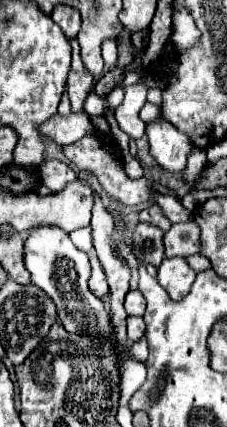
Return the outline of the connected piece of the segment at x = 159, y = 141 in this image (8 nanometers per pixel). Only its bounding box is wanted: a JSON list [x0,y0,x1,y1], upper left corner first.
[147,120,193,172]

